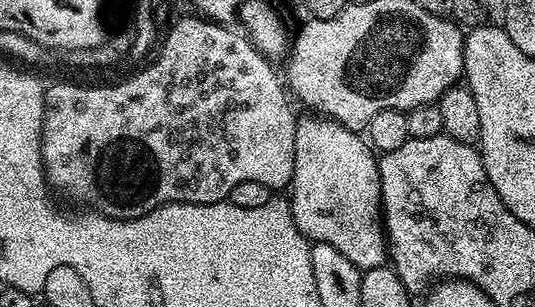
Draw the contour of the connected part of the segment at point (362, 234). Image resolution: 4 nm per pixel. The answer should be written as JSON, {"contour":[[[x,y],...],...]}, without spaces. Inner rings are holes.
{"contour":[[[322,115],[307,116],[311,117],[305,118],[304,121],[302,118],[295,126],[295,174],[289,186],[291,214],[297,223],[297,227],[303,232],[303,236],[307,238],[308,242],[324,241],[333,247],[337,247],[337,251],[341,251],[341,255],[345,255],[345,259],[349,259],[349,263],[353,263],[360,271],[366,271],[384,264],[388,260],[389,254],[387,252],[387,235],[383,228],[383,196],[381,195],[379,162],[376,154],[373,152],[370,144],[356,130],[347,129],[341,122],[330,117]]]}

